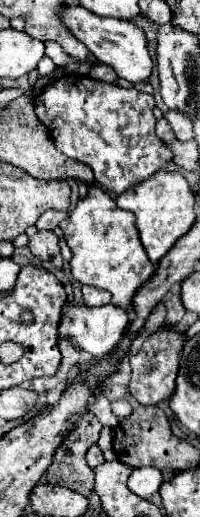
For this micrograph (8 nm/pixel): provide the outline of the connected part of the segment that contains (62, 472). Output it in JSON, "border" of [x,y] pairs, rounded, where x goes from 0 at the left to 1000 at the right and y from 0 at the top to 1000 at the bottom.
{"border":[[[405,799],[385,822],[315,849],[305,865],[265,876],[265,896],[235,907],[235,930],[255,938],[345,942],[445,961],[465,950],[465,907],[425,892],[425,876],[485,857],[505,838],[505,814],[455,799]]]}

